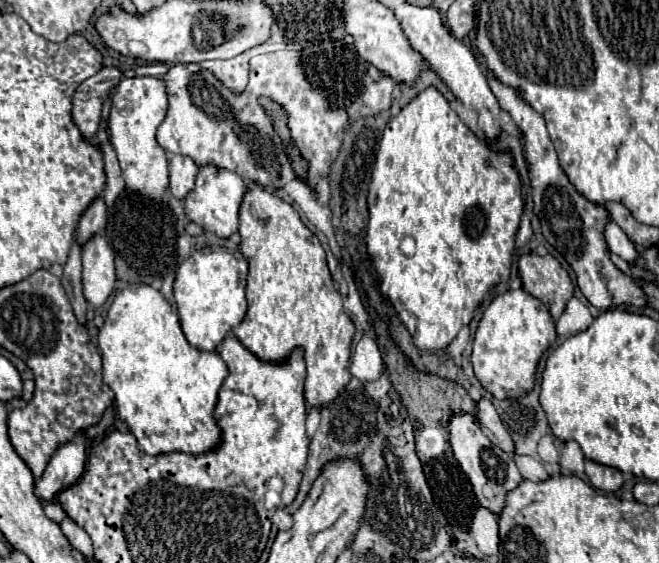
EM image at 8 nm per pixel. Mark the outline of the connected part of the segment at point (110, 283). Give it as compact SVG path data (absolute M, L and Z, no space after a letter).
M102 235L92 237L82 247L84 297L92 307L102 307L114 291L114 253Z

